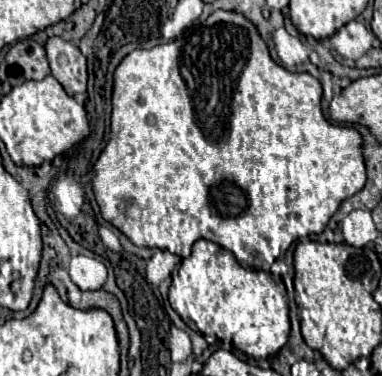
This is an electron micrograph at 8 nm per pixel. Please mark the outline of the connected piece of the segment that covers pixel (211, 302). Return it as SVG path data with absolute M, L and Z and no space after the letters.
M198 240L192 246L192 256L182 260L178 276L174 277L169 288L168 300L170 306L180 314L180 318L186 324L196 326L198 332L202 332L204 336L215 336L221 342L224 342L226 336L232 336L232 344L240 352L256 360L274 356L288 342L290 320L288 320L288 302L283 283L277 283L270 272L250 270L240 266L232 252L210 240Z

